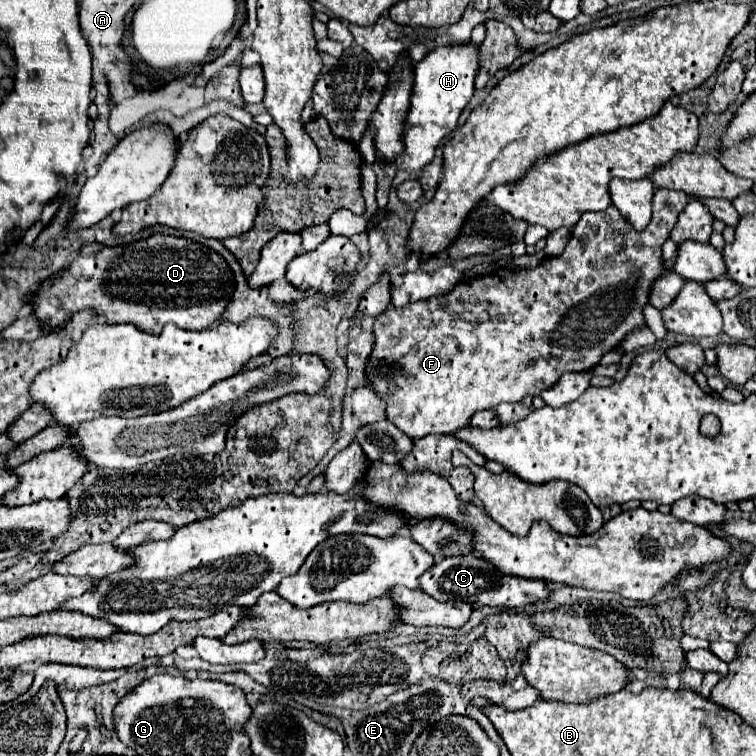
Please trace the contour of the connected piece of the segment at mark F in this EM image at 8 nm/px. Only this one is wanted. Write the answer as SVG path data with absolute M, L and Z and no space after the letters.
M656 190L654 198L652 198L654 216L652 216L652 222L644 230L636 230L626 218L622 218L622 214L616 210L616 206L608 206L606 210L599 212L586 212L580 218L580 222L574 226L574 232L572 232L572 238L570 238L566 250L560 256L548 256L536 268L530 268L530 270L518 270L518 268L496 270L496 272L490 272L486 276L462 280L458 286L454 286L454 290L450 294L426 298L422 302L410 302L410 306L402 306L402 310L394 310L394 308L384 310L374 322L374 338L376 340L374 340L372 354L366 362L366 380L370 382L370 388L378 394L378 398L382 402L386 402L386 420L392 422L398 430L402 430L406 436L410 436L414 440L424 438L428 434L454 434L460 428L468 426L474 412L490 410L502 402L518 404L526 396L540 396L540 392L554 386L554 382L558 382L558 378L566 372L592 370L596 364L600 364L600 358L604 356L604 352L610 352L612 348L616 348L624 340L624 336L628 332L632 332L634 328L644 326L642 308L648 304L650 282L658 274L662 274L662 270L664 270L658 250L660 250L662 242L666 242L670 230L674 228L678 214L684 210L686 204L688 204L688 198L682 192Z

